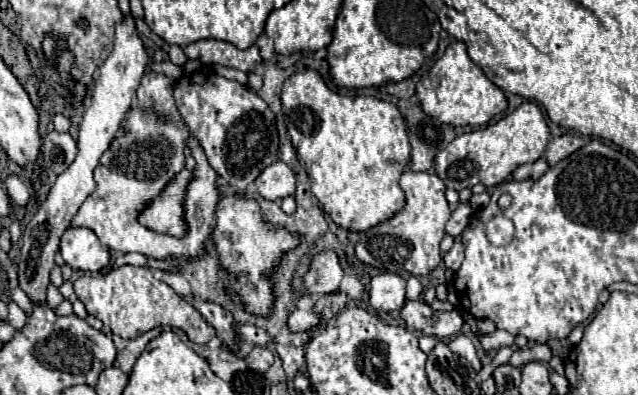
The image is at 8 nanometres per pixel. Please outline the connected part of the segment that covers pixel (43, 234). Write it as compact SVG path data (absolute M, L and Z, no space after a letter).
M129 16L117 24L113 52L107 56L107 60L99 66L99 72L95 74L93 92L91 92L91 98L87 102L87 108L83 112L83 120L79 126L79 136L77 136L79 154L73 160L73 164L61 176L57 176L53 188L49 190L47 200L37 208L37 212L33 214L33 218L29 220L21 236L21 250L17 258L19 288L33 300L33 304L41 304L41 300L47 298L51 270L55 268L55 258L59 252L59 240L63 232L71 226L71 218L77 214L81 204L93 194L93 188L95 188L93 170L99 158L103 156L103 152L109 148L111 138L117 134L119 124L125 118L127 110L131 108L131 100L141 82L147 62L149 62L149 56L143 48L135 22Z

